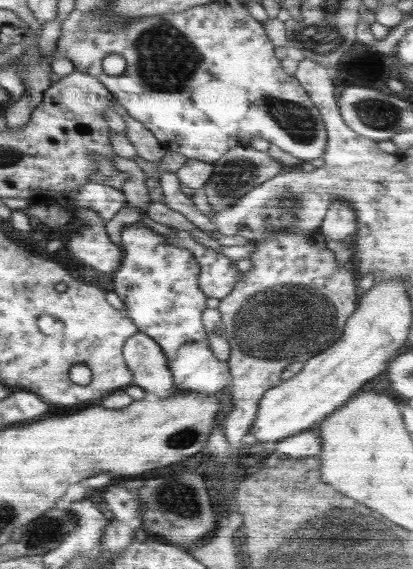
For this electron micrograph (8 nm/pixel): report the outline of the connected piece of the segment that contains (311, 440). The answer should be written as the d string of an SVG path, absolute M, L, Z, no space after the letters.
M308 428L295 435L283 438L272 444L273 454L276 458L287 457L301 459L303 457L317 457L322 451L321 436L317 429Z

